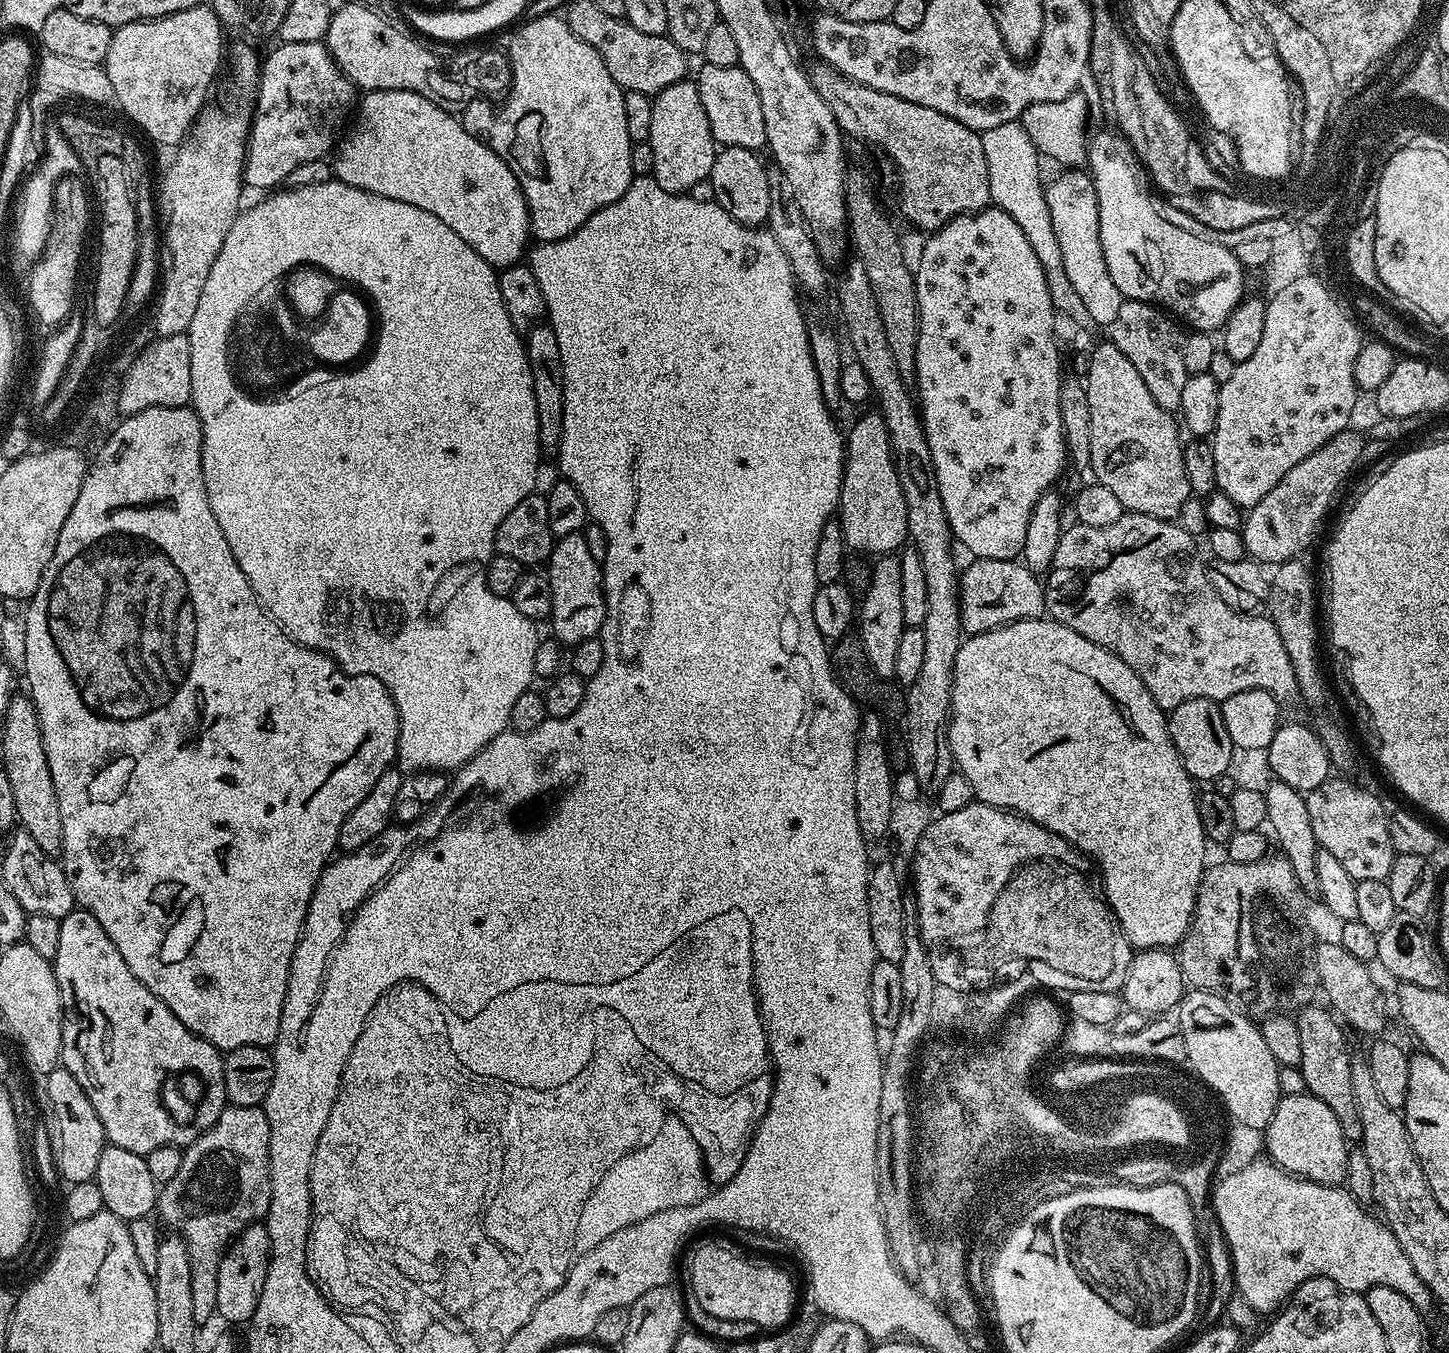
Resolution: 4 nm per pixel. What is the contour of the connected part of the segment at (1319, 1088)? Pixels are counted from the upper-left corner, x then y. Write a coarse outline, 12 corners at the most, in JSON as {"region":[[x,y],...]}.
{"region":[[1327,1007],[1294,1016],[1308,1092],[1362,1138],[1350,1078],[1354,1053]]}

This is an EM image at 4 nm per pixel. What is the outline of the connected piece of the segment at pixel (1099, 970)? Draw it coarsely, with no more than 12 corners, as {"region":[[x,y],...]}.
{"region":[[1020,860],[993,936],[1075,990],[1119,991],[1129,943],[1097,891]]}

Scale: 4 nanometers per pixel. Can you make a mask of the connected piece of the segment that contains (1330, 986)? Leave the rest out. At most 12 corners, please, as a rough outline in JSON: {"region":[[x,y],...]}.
{"region":[[1335,939],[1315,945],[1319,991],[1349,1029],[1384,1028],[1372,968]]}

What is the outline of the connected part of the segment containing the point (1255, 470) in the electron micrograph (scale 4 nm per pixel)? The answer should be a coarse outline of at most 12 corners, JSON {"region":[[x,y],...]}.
{"region":[[1315,276],[1220,385],[1216,485],[1253,508],[1345,431],[1362,343]]}

